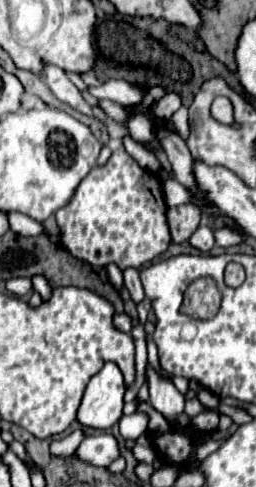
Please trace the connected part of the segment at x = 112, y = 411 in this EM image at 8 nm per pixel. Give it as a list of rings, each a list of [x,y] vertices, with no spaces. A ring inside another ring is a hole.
[[[107,362],[87,384],[77,420],[87,428],[111,428],[123,416],[123,394],[127,386],[115,362]]]

